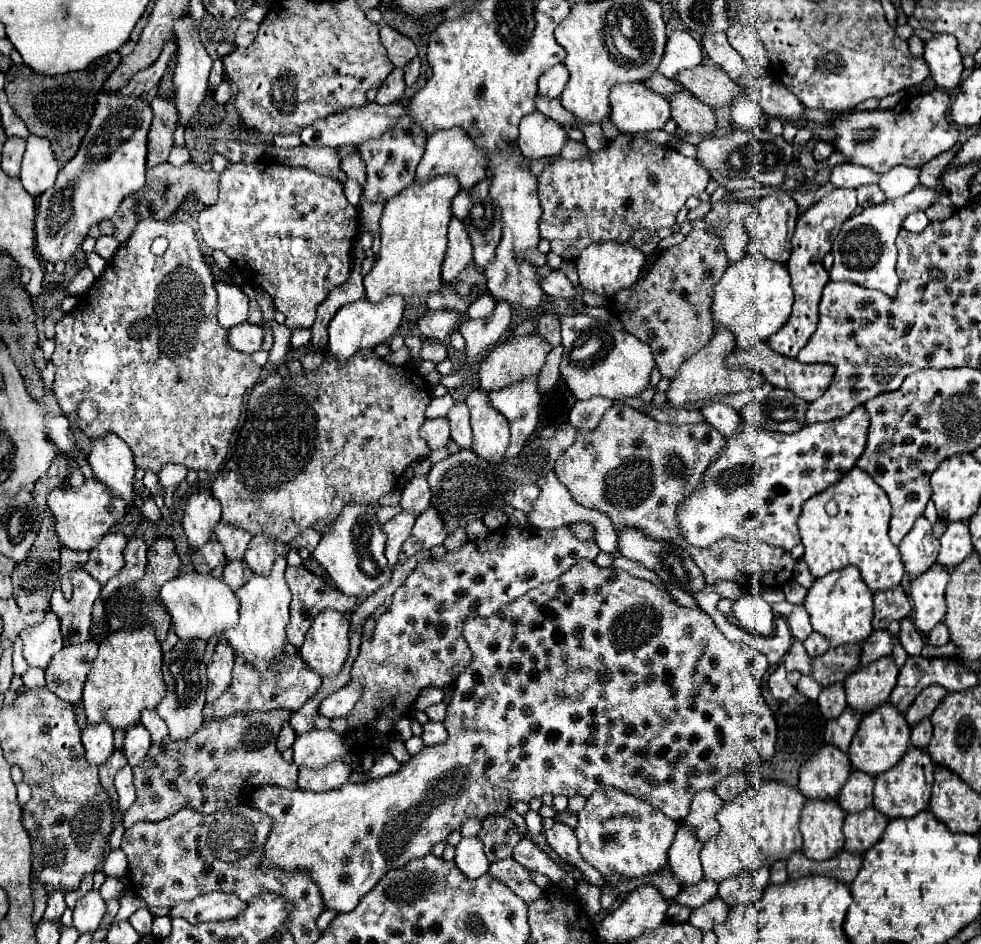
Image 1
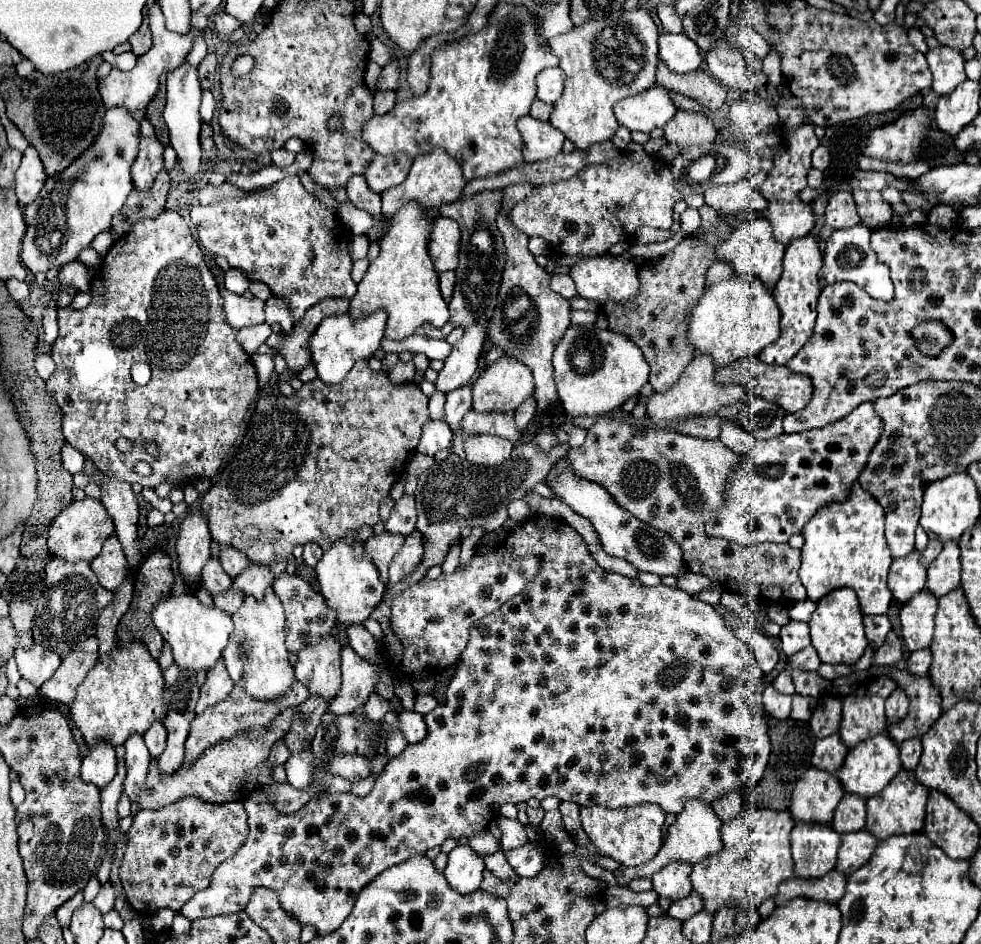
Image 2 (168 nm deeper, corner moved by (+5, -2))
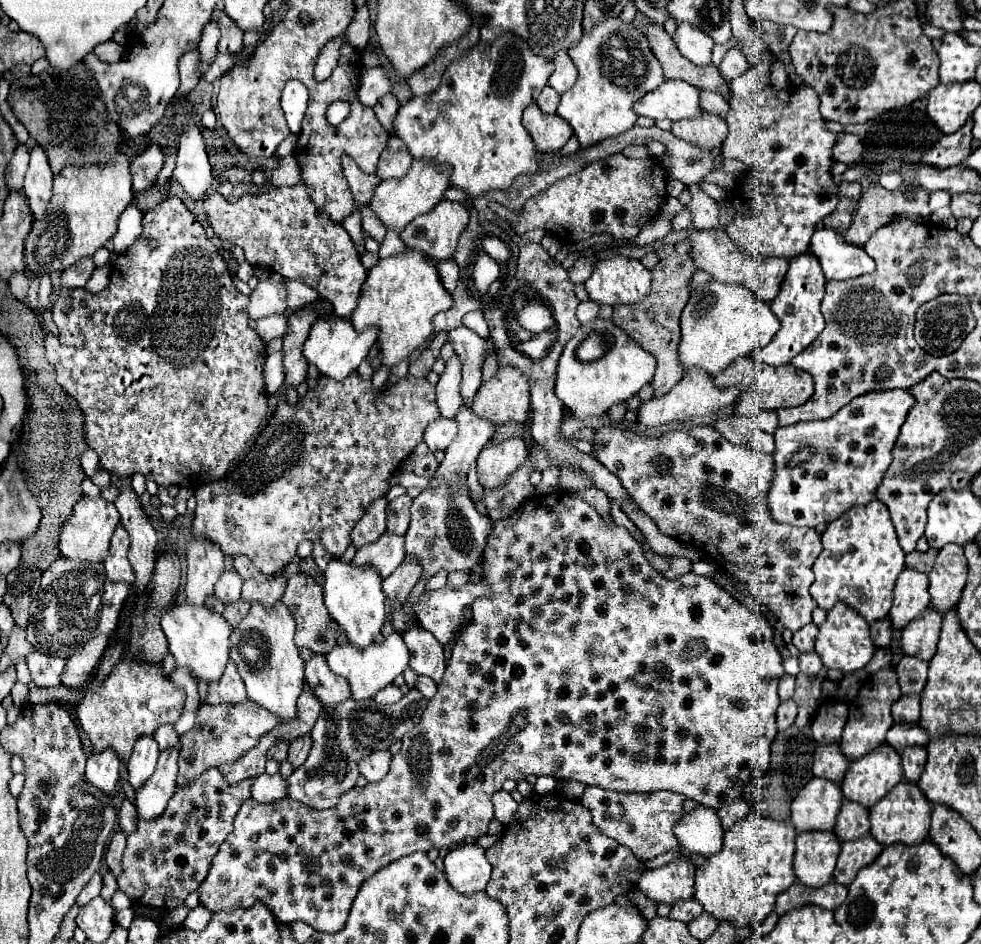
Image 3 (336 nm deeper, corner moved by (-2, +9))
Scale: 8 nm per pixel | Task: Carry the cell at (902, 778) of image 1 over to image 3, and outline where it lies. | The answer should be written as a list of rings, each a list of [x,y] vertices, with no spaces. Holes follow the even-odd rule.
[[[901,780],[887,796],[883,796],[877,804],[873,804],[869,812],[871,812],[869,814],[871,836],[875,836],[875,840],[879,840],[881,844],[893,844],[893,842],[919,844],[927,838],[931,820],[931,802],[925,796],[921,796],[921,788],[915,782]]]

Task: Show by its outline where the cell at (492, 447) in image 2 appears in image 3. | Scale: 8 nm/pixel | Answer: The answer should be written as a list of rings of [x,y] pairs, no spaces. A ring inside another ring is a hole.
[[[519,436],[487,444],[477,458],[477,472],[481,484],[485,488],[501,486],[505,478],[525,462],[527,456],[527,446]]]

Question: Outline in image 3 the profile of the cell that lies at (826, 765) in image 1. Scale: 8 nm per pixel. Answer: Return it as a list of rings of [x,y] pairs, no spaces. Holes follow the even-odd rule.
[[[811,778],[791,804],[791,822],[797,832],[833,830],[843,802],[841,786],[833,780]]]

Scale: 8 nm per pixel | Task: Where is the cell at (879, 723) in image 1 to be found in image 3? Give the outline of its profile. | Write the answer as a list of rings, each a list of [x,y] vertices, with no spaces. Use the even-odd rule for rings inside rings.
[[[881,744],[867,756],[849,764],[841,790],[847,800],[855,800],[869,808],[899,780],[903,780],[901,758],[889,744]]]

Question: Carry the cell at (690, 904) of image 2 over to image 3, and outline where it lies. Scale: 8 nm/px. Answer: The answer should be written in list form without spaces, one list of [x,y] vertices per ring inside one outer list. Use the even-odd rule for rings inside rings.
[[[691,898],[691,900],[679,900],[679,904],[673,904],[669,918],[681,920],[681,922],[689,924],[701,912],[703,912],[703,906],[699,902],[695,902],[695,898]]]

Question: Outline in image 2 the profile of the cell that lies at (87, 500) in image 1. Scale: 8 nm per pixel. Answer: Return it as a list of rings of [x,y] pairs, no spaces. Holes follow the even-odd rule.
[[[82,499],[82,501],[72,501],[50,525],[50,535],[48,535],[48,549],[54,557],[62,557],[68,563],[78,563],[78,561],[92,561],[104,541],[114,533],[114,521],[106,513],[104,505],[96,499]]]

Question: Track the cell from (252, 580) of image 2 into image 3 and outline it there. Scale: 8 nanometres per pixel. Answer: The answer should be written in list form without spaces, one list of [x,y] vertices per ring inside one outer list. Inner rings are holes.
[[[275,572],[275,576],[267,576],[265,580],[247,580],[243,584],[243,594],[241,598],[247,600],[249,604],[259,602],[265,608],[271,608],[277,600],[281,600],[285,592],[287,578],[283,572]]]

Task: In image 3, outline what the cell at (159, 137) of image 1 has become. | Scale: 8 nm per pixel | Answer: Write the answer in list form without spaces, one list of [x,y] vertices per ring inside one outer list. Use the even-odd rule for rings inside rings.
[[[151,144],[131,162],[133,190],[135,192],[149,190],[155,184],[161,168],[163,168],[163,150],[159,144]]]

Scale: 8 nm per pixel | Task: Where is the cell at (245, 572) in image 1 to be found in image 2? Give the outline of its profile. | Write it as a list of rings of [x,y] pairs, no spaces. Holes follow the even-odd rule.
[[[232,587],[228,593],[214,597],[214,605],[216,605],[218,609],[226,611],[228,615],[234,615],[236,609],[242,605],[242,601],[244,601],[244,595],[240,595],[240,591],[236,591],[234,587]]]

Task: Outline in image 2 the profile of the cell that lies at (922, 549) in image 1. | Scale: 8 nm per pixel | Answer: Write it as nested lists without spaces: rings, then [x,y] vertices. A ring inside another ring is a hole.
[[[912,551],[908,559],[894,559],[888,573],[888,589],[898,605],[906,605],[916,593],[924,589],[926,569],[918,561],[920,551]]]

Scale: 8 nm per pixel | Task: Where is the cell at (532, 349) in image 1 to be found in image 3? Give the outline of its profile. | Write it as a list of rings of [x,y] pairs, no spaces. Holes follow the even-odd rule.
[[[501,366],[491,380],[481,384],[471,410],[495,424],[505,424],[509,420],[523,422],[529,416],[529,386],[527,376],[517,368]]]

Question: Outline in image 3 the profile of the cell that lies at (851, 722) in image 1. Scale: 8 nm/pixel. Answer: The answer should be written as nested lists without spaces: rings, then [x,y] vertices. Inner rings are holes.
[[[819,744],[815,750],[815,764],[813,774],[821,778],[829,778],[835,782],[841,782],[847,772],[849,760],[843,756],[839,744]]]

